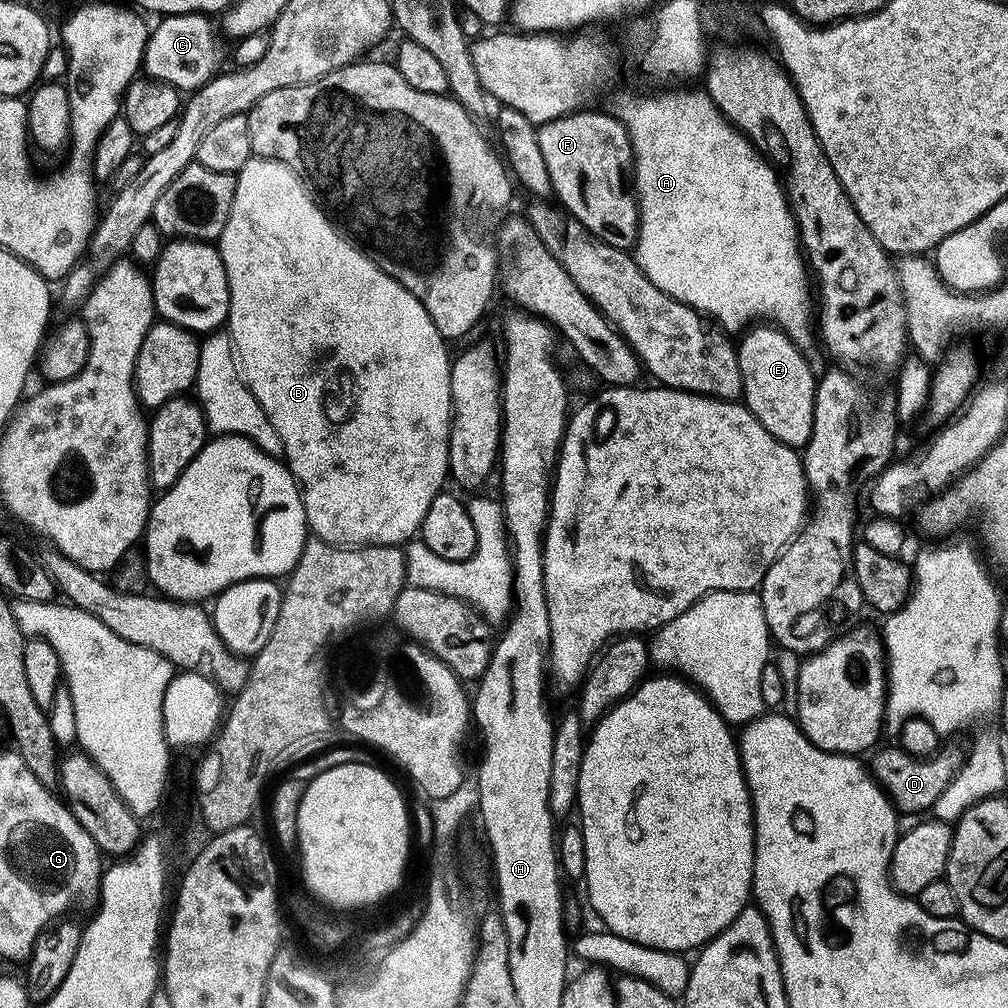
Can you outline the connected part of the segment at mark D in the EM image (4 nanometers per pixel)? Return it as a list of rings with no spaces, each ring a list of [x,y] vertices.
[[[956,744],[950,745],[949,748],[948,745],[941,747],[936,755],[923,758],[912,756],[899,746],[883,748],[871,753],[872,778],[888,793],[888,799],[896,805],[897,813],[903,814],[905,817],[907,817],[906,815],[916,816],[912,818],[923,817],[935,809],[938,798],[942,798],[942,794],[946,794],[946,790],[952,785],[954,778],[960,773],[960,769],[964,767],[966,759],[966,752],[963,752]]]

